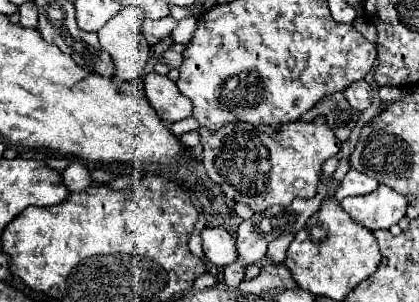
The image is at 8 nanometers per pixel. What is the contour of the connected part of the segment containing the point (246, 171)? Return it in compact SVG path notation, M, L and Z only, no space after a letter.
M323 117L311 123L293 121L275 127L253 127L247 123L229 123L217 131L199 129L203 143L203 167L223 193L253 211L265 211L271 205L287 207L293 199L315 195L321 165L339 153L341 143Z

